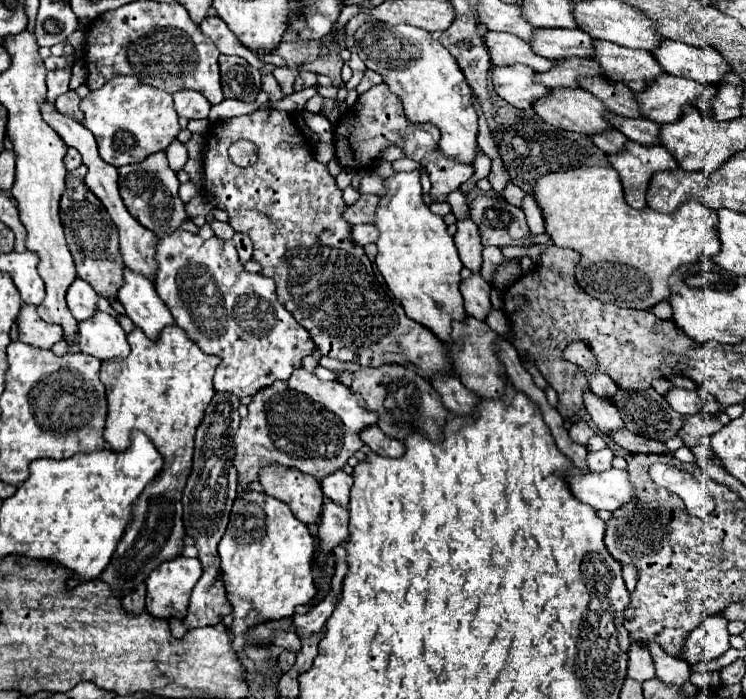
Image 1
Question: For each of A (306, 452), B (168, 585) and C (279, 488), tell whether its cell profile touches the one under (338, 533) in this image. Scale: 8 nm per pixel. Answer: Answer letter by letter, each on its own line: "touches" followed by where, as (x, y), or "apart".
A: apart
B: apart
C: touches (321, 510)

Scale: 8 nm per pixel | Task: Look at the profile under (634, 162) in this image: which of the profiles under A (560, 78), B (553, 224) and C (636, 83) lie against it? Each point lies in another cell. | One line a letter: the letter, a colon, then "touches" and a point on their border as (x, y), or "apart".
A: apart
B: touches (623, 192)
C: apart

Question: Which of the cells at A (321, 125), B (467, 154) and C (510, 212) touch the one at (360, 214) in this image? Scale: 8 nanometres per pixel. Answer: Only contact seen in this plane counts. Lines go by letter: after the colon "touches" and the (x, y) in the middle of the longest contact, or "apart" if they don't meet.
A: apart
B: apart
C: apart

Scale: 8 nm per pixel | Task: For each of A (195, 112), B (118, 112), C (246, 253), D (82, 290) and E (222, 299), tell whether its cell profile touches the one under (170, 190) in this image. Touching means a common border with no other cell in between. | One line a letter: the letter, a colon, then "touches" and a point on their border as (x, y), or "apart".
A: apart
B: touches (143, 160)
C: apart
D: apart
E: touches (170, 233)

